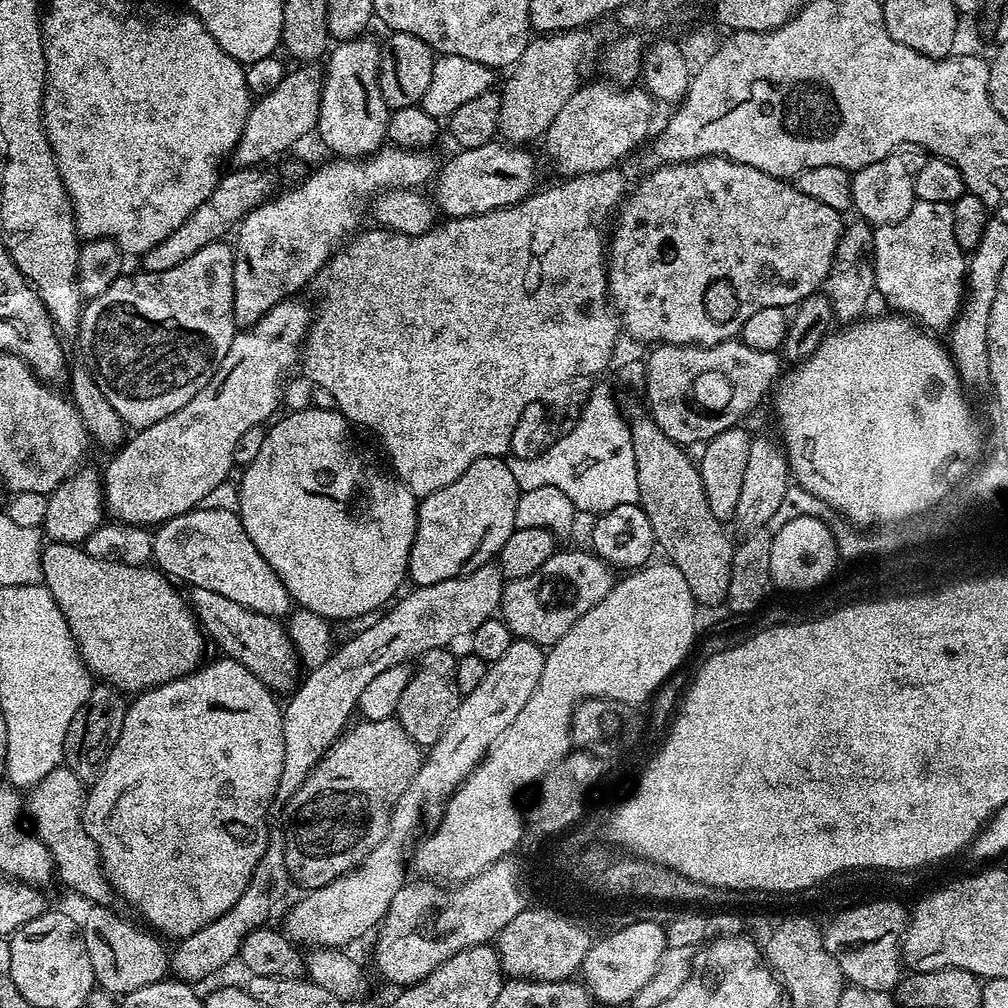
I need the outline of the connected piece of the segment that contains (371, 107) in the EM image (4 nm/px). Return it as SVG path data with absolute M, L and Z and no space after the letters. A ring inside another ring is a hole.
M357 38L341 40L327 53L328 72L323 73L324 90L316 132L320 140L336 158L363 158L372 156L385 147L388 140L390 109L380 89L379 43Z

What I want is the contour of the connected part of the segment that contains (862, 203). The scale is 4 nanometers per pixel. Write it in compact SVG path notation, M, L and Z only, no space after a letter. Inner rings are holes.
M903 144L893 148L890 154L886 154L886 158L865 168L855 169L851 173L852 208L860 215L857 217L873 226L892 224L906 218L918 199L914 178L929 158L929 153L922 146Z

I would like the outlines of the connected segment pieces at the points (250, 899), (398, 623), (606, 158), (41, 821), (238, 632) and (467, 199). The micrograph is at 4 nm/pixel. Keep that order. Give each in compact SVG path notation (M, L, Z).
M273 831L262 858L258 858L258 866L254 866L254 874L250 874L246 890L242 890L242 898L238 898L238 902L234 902L234 906L226 910L226 914L214 918L214 922L202 926L202 930L183 937L177 943L180 945L171 949L170 968L179 979L197 982L196 980L204 980L207 976L214 975L219 968L226 967L231 960L235 961L239 957L246 934L265 927L271 921L268 919L271 918L276 903L287 894L288 886L290 887L285 847L285 833Z
M489 562L465 576L434 582L434 586L413 587L413 592L405 591L380 615L378 622L370 626L370 630L349 635L349 640L341 648L339 645L322 666L311 669L308 677L305 675L287 697L288 705L285 703L282 708L284 757L276 800L287 802L300 789L302 782L306 782L312 767L349 727L352 712L354 716L362 698L362 690L366 690L382 670L408 664L435 648L448 648L463 636L464 639L471 637L482 622L493 619L501 611L500 600L505 583L506 577L499 563Z
M615 82L588 83L581 83L566 106L558 110L558 118L550 122L550 130L542 137L542 145L564 178L617 167L620 159L630 155L644 139L647 141L653 131L654 101L643 87L621 86Z
M61 766L46 774L46 778L27 793L26 812L30 824L32 820L34 834L44 843L46 850L50 850L58 880L82 899L89 900L89 905L112 908L118 900L116 890L106 878L98 846L94 846L90 834L84 829L85 795L85 781L79 780L68 767Z
M193 588L187 593L186 599L207 639L211 643L213 640L227 659L246 666L246 670L250 670L250 674L257 676L273 693L288 694L297 687L302 665L292 647L287 627L277 617L238 606L238 602L230 602L230 598L214 594L214 590Z
M493 142L486 146L474 146L457 151L457 156L452 156L448 161L443 161L435 177L436 196L434 203L445 217L459 218L462 216L481 216L499 208L508 208L520 200L531 196L536 184L536 160L528 153L529 149L507 142Z

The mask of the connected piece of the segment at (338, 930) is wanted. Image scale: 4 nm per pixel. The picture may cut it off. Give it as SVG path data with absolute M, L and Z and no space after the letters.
M516 638L510 650L498 658L498 662L489 664L486 678L482 678L481 684L461 699L442 738L438 738L438 742L427 749L420 761L418 774L414 774L406 794L398 798L392 811L392 820L388 824L386 839L374 850L370 850L368 857L353 871L334 878L334 882L324 888L304 894L306 896L289 910L282 928L297 945L343 949L348 946L344 944L352 944L359 936L366 935L368 931L371 933L383 921L390 910L390 902L394 902L394 894L398 894L406 882L404 864L406 868L410 853L417 843L416 831L420 828L424 807L427 804L439 805L451 796L456 787L484 759L506 726L518 718L522 706L530 702L530 694L534 694L542 678L545 655L545 649L535 642Z

